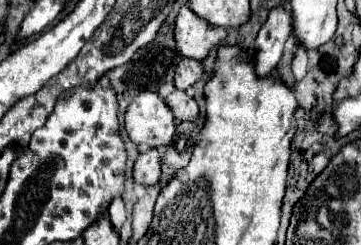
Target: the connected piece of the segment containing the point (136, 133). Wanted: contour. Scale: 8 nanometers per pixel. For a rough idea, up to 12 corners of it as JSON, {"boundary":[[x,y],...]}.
{"boundary":[[142,91],[126,109],[136,145],[160,147],[176,131],[158,93]]}

